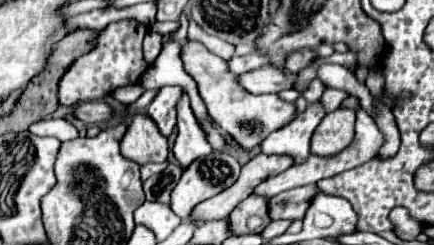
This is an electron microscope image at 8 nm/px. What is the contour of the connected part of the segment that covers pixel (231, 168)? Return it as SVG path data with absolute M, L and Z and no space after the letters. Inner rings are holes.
M212 152L204 158L196 158L172 190L172 210L180 218L188 218L198 202L230 188L240 176L240 168L240 162L226 152Z

